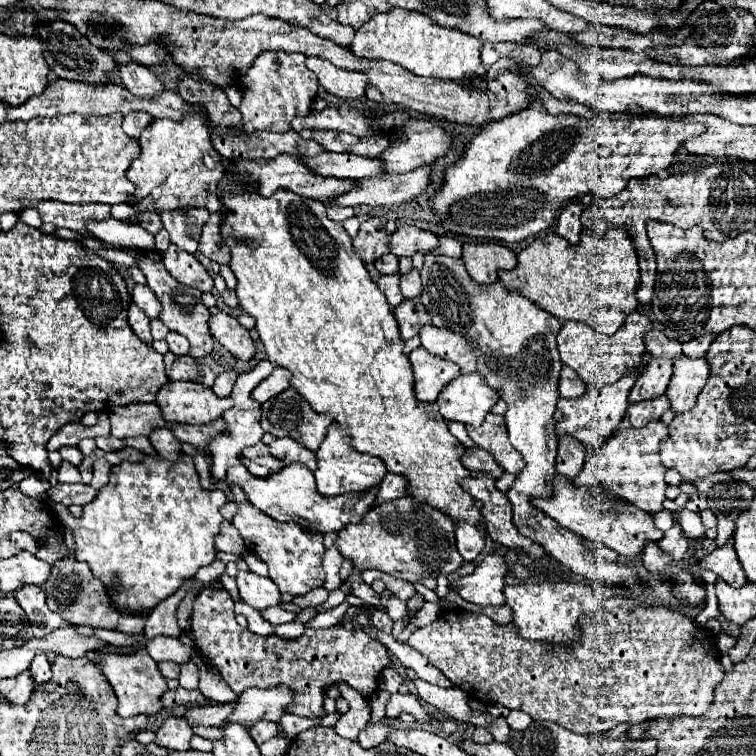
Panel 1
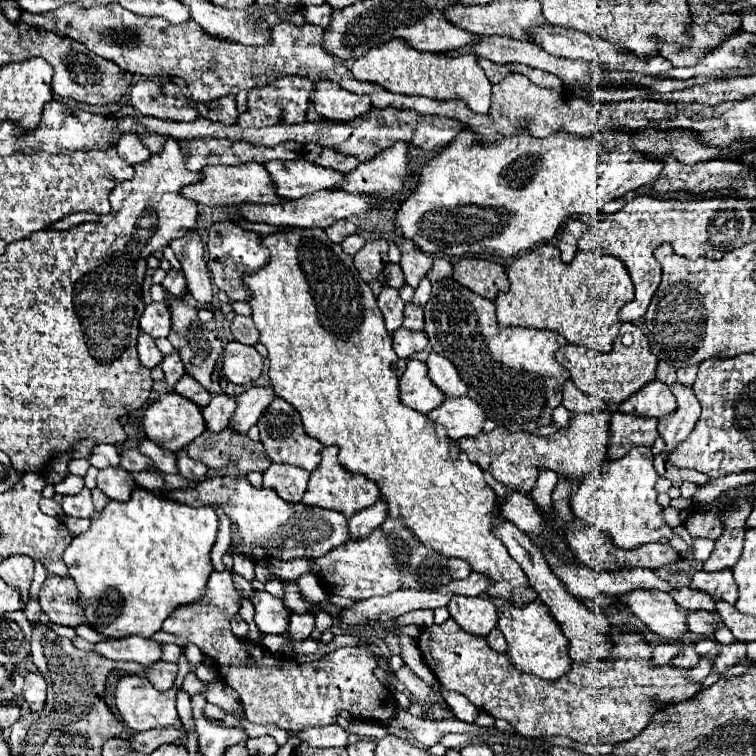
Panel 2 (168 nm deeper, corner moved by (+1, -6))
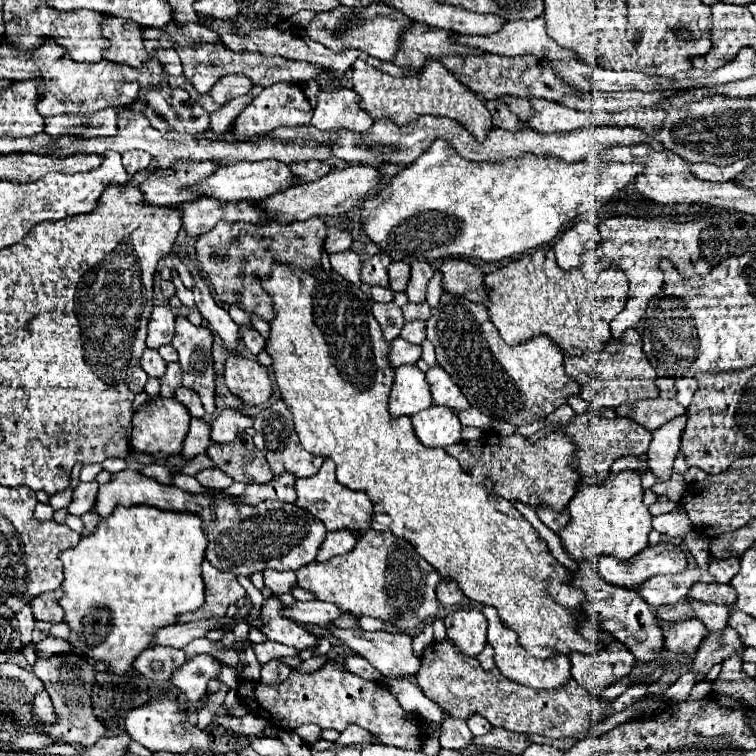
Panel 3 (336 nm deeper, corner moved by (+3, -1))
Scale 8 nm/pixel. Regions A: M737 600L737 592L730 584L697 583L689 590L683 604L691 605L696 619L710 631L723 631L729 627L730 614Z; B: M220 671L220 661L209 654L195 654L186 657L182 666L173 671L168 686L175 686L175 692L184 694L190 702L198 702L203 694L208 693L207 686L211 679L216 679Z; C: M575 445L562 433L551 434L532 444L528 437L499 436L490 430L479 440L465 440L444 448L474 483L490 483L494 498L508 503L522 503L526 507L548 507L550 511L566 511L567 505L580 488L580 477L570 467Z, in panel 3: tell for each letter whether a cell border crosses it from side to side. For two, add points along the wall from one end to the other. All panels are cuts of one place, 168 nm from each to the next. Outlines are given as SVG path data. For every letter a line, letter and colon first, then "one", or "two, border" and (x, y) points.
A: two, border (686, 599), (693, 599), (704, 603), (718, 603), (731, 608)
B: one
C: one

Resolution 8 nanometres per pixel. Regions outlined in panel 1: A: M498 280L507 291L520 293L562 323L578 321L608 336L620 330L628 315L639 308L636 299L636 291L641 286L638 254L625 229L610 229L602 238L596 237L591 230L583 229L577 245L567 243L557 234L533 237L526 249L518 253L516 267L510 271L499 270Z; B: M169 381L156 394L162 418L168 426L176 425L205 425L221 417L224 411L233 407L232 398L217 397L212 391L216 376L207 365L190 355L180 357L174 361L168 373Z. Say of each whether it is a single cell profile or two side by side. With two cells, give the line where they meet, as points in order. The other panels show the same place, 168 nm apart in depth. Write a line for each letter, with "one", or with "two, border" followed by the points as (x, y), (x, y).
A: one
B: two, border (169, 380), (190, 380), (210, 388)

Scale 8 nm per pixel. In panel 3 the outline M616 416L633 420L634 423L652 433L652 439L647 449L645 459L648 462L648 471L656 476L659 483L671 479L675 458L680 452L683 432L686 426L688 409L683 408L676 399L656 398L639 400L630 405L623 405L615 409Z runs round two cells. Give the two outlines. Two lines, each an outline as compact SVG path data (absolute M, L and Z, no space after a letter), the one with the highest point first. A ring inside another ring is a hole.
M656 398L639 400L630 405L615 409L616 416L633 420L634 423L653 432L664 427L671 420L686 415L688 409L683 408L676 399Z
M687 414L679 416L652 432L652 439L644 458L648 462L648 471L656 476L659 483L667 482L674 474L673 462L680 452L686 420Z

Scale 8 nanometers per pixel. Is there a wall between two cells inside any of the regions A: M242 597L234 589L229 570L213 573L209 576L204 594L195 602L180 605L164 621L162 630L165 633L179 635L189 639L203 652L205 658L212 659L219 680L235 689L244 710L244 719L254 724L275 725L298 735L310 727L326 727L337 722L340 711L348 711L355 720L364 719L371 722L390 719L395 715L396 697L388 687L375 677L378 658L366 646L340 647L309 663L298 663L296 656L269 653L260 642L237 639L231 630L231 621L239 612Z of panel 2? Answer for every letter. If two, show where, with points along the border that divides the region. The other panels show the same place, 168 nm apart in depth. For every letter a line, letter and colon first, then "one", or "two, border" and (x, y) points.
A: one

